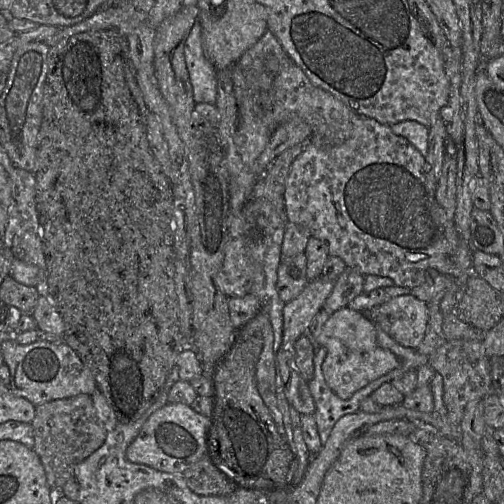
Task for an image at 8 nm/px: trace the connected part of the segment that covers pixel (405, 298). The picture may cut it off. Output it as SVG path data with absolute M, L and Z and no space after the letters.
M401 295L363 312L372 322L377 321L383 331L402 346L416 349L422 342L429 323L428 304L413 295Z

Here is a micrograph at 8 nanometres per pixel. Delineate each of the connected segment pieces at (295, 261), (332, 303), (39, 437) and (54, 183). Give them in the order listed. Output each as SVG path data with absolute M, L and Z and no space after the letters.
M304 252L284 260L281 259L276 289L280 298L285 303L298 297L309 283L306 275L306 265L307 259Z
M347 267L335 281L332 292L326 299L323 310L333 314L340 308L347 308L348 304L364 292L365 275Z
M79 394L37 405L31 424L34 432L33 450L41 460L47 483L52 490L62 490L65 483L75 477L76 466L98 450L108 435L98 417L92 395L89 394Z
M116 29L90 30L66 37L50 47L42 105L42 122L35 151L36 167L31 172L36 179L35 205L46 264L45 279L37 289L51 300L60 313L65 327L64 343L77 353L92 372L97 388L113 409L117 421L122 424L130 423L137 420L158 396L184 347L184 337L179 329L178 298L174 283L173 190L149 146L146 127L149 111L136 80L126 36Z

